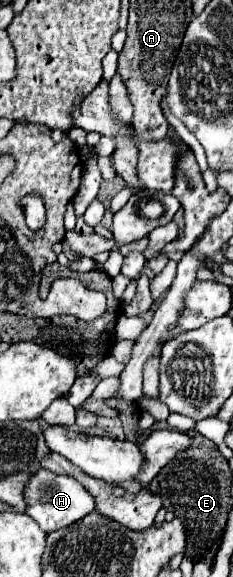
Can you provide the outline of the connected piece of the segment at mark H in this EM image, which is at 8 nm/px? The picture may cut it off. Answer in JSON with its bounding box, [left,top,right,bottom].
[25,470,95,532]

